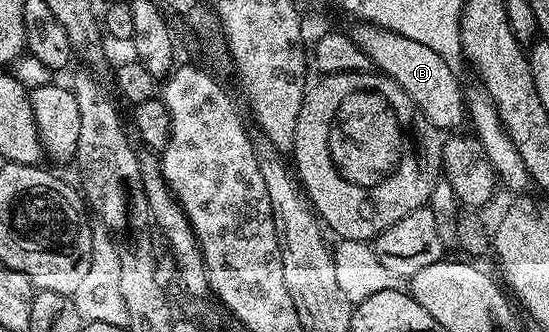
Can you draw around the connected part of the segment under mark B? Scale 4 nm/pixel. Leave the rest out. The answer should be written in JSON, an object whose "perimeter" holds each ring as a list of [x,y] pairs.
{"perimeter":[[[359,22],[356,25],[353,39],[366,54],[368,61],[382,75],[390,76],[393,82],[397,82],[397,86],[401,86],[409,98],[413,98],[421,114],[425,114],[434,128],[462,129],[459,127],[468,119],[465,92],[462,87],[459,89],[459,80],[446,55],[437,54],[434,50],[429,50],[429,46],[421,46],[421,42],[413,42],[411,38],[405,38],[396,32],[378,28],[376,24]]]}

